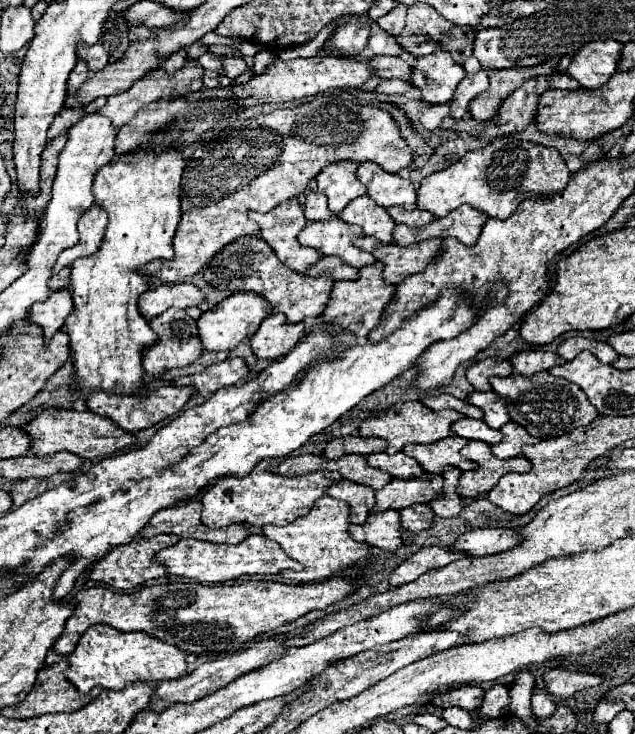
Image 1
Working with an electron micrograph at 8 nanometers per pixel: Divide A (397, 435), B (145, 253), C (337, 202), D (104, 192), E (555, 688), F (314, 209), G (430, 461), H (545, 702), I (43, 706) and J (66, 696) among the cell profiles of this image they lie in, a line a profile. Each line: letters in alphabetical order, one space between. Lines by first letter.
A
B D
C
E
F
G
H
I J

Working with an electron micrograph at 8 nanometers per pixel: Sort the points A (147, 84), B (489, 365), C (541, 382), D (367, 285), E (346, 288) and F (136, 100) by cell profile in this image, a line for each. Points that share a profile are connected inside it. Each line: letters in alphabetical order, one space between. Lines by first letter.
A F
B
C
D E

